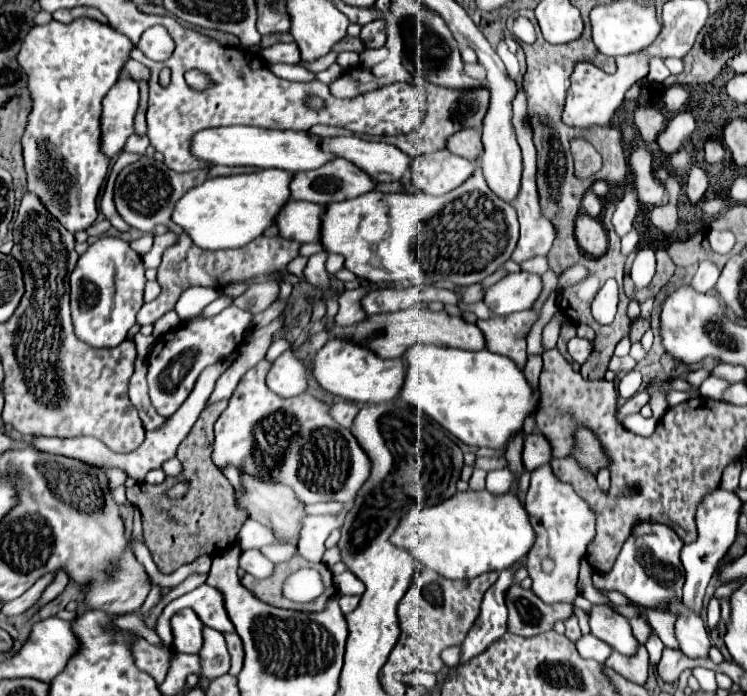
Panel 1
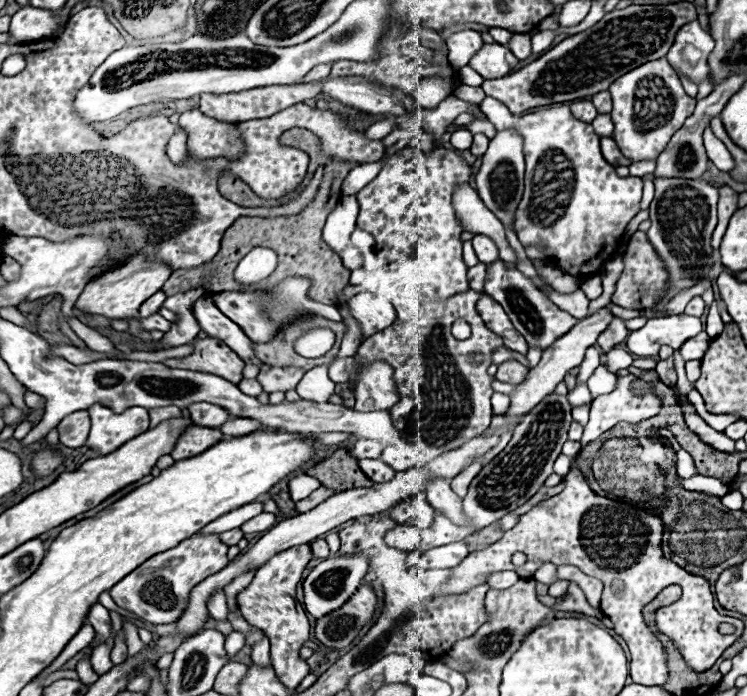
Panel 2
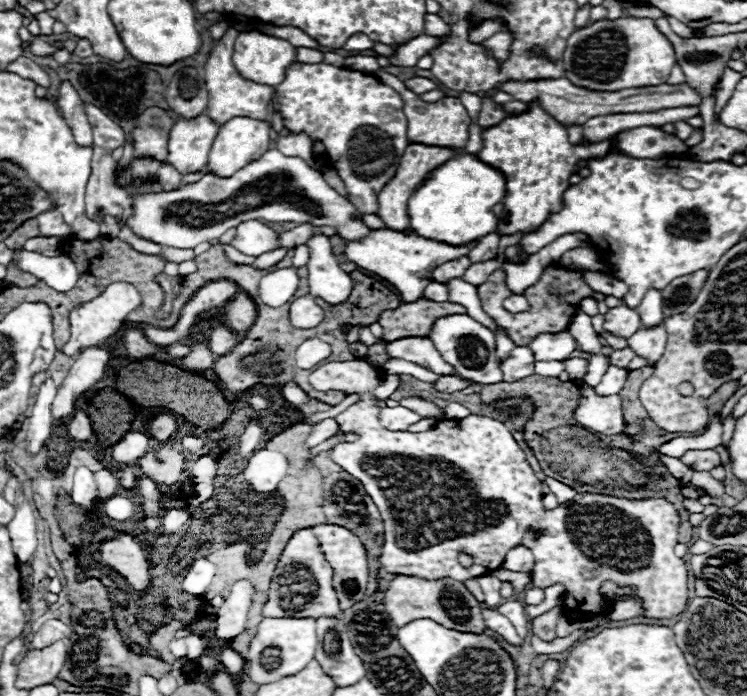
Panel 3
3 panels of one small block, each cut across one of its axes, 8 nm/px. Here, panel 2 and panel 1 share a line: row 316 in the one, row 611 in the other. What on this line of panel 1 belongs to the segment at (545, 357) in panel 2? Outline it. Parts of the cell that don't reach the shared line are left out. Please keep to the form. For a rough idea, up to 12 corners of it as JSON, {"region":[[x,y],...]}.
{"region":[[592,606],[590,634],[622,654],[638,642],[624,616],[610,606]]}

